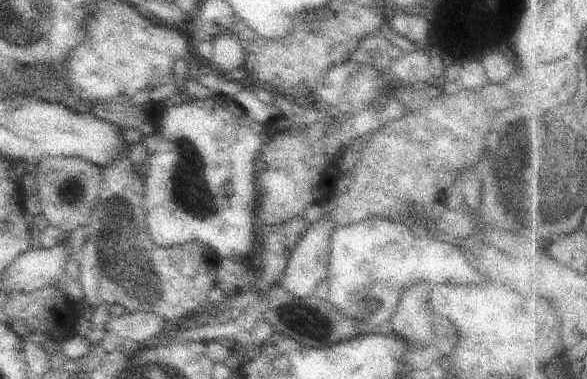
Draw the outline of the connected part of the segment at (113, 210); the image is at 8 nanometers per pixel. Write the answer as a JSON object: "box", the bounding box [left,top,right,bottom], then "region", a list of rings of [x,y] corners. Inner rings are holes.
{"box":[79,165,222,321],"region":[[[114,165],[114,167],[102,168],[104,187],[99,195],[98,203],[95,205],[94,211],[91,213],[91,220],[87,227],[86,233],[86,245],[84,245],[82,259],[79,260],[81,265],[81,286],[83,287],[86,299],[92,307],[96,307],[101,303],[108,303],[108,305],[114,305],[119,303],[128,312],[152,312],[164,316],[168,321],[185,321],[185,319],[194,314],[201,314],[206,304],[210,301],[210,295],[217,289],[216,288],[216,276],[218,273],[219,263],[222,259],[214,250],[210,250],[208,246],[205,246],[202,242],[188,242],[184,245],[171,245],[164,247],[153,242],[153,239],[149,235],[147,229],[147,209],[145,206],[145,177],[138,174],[138,178],[130,179],[134,175],[132,171],[132,165],[130,165],[130,175],[126,177],[126,169],[128,165]]]}

